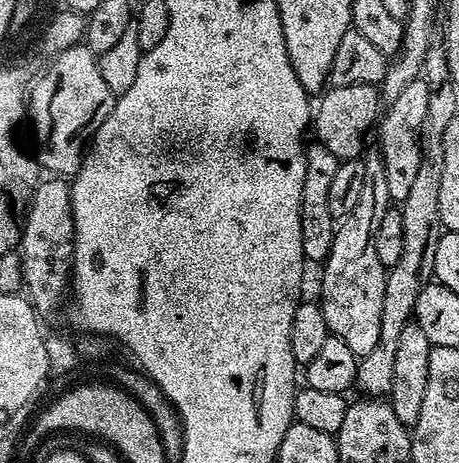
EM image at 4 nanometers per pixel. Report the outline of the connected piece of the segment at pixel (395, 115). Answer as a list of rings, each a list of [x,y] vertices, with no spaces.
[[[421,76],[414,78],[412,84],[408,84],[408,88],[404,88],[404,92],[400,92],[400,96],[389,99],[387,108],[385,107],[384,113],[381,115],[380,121],[376,126],[376,134],[378,130],[378,146],[380,157],[384,164],[384,177],[388,179],[388,192],[391,199],[395,203],[400,204],[408,196],[409,190],[412,188],[416,171],[420,169],[420,160],[422,153],[420,152],[420,144],[418,143],[418,132],[422,129],[422,122],[426,118],[428,112],[428,84]]]

